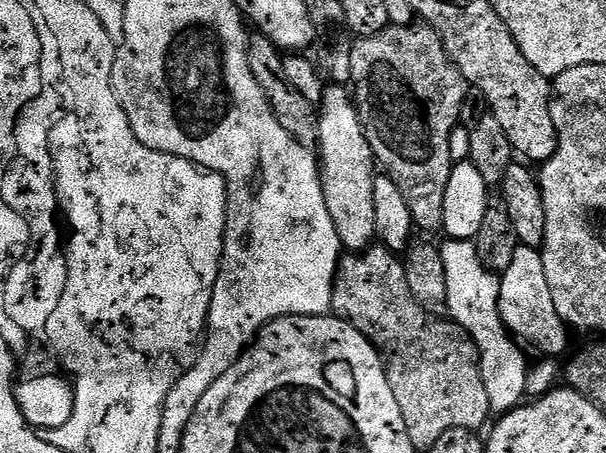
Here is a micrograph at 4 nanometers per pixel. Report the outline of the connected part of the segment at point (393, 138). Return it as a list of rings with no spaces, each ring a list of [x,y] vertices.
[[[394,25],[386,27],[381,33],[377,33],[368,39],[359,39],[351,48],[351,81],[350,86],[353,88],[353,98],[359,106],[359,117],[363,121],[364,128],[367,132],[367,140],[375,153],[375,158],[380,164],[388,163],[389,174],[393,181],[397,181],[397,185],[401,189],[401,193],[405,197],[405,201],[409,205],[409,213],[413,217],[416,228],[423,231],[443,231],[443,222],[445,221],[445,189],[449,185],[449,177],[453,160],[450,155],[450,134],[453,133],[455,127],[460,126],[461,119],[459,114],[463,111],[463,102],[467,99],[467,91],[469,92],[469,84],[467,78],[464,77],[455,62],[451,59],[451,54],[447,52],[443,39],[439,32],[430,25],[408,25],[406,27],[396,27]]]

